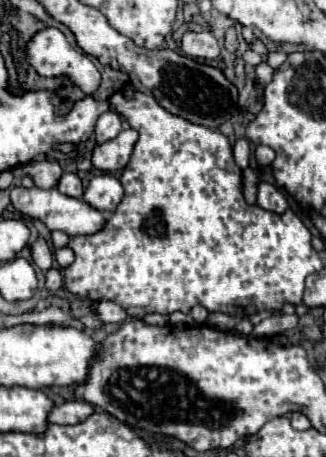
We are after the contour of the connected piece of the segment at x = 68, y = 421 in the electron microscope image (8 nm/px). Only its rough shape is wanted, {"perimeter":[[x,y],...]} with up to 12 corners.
{"perimeter":[[85,401],[55,405],[49,423],[75,425],[93,413]]}

